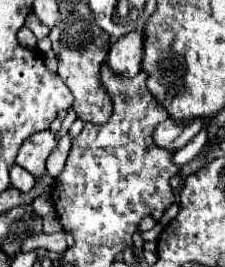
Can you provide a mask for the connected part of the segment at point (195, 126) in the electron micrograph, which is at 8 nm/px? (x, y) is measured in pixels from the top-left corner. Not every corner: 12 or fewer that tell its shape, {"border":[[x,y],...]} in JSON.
{"border":[[206,120],[158,124],[154,142],[164,150],[184,148]]}

